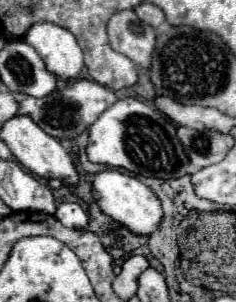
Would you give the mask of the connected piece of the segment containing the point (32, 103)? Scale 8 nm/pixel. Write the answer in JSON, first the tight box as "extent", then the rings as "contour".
{"extent":[16,79,118,139],"contour":[[[74,79],[66,87],[50,93],[48,97],[36,99],[36,97],[22,97],[20,99],[20,113],[16,115],[28,115],[40,129],[44,129],[48,135],[56,139],[76,139],[80,133],[88,131],[88,127],[104,113],[104,109],[112,107],[118,101],[116,93],[92,79]]]}

